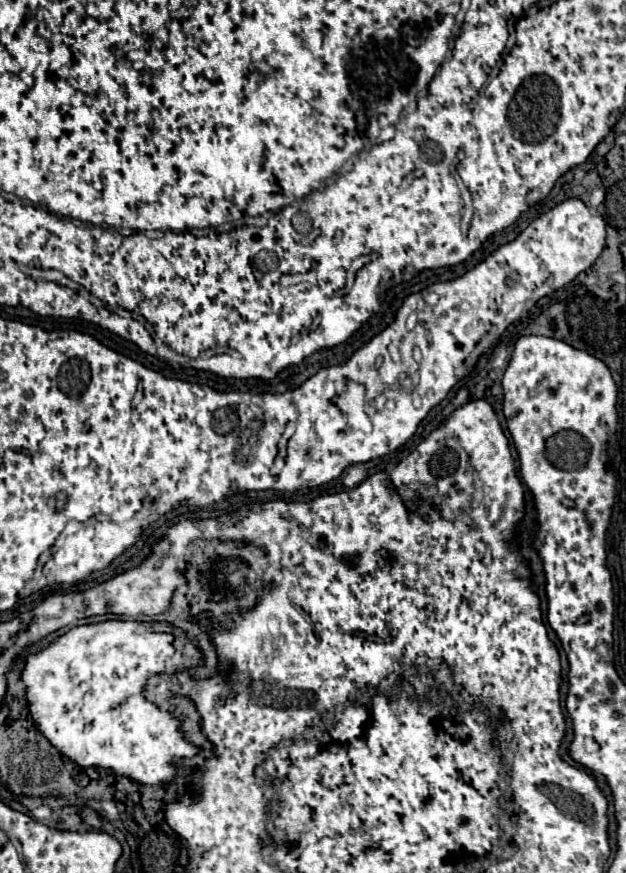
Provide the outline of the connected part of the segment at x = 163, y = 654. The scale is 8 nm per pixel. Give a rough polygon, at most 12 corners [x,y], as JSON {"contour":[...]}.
{"contour":[[71,628],[21,672],[35,726],[139,784],[195,756],[143,696],[171,634]]}

